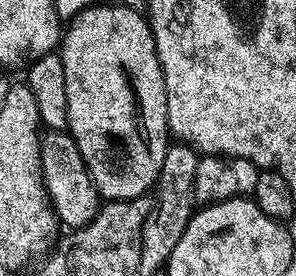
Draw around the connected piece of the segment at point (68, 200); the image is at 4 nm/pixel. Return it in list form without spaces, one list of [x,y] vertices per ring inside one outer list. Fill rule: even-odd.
[[[48,130],[40,140],[40,163],[44,187],[48,189],[48,198],[52,201],[59,225],[69,226],[67,229],[75,232],[95,220],[100,213],[102,199],[96,193],[96,185],[92,183],[90,172],[82,160],[82,152],[78,152],[78,144],[74,144],[71,134]]]

